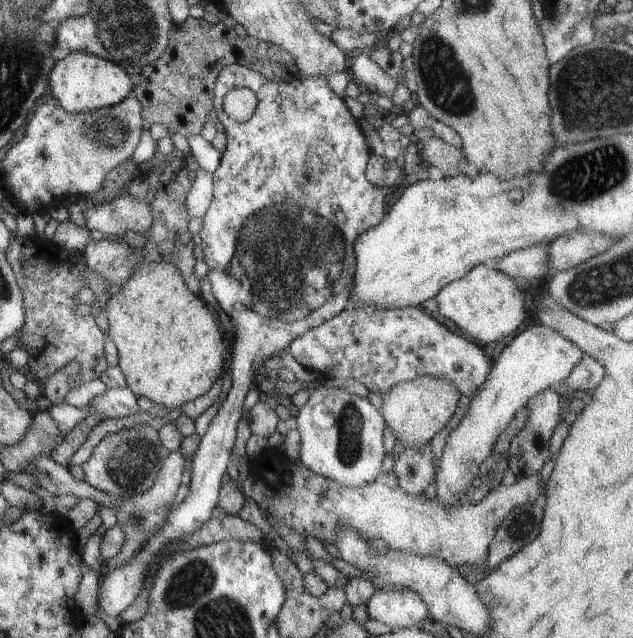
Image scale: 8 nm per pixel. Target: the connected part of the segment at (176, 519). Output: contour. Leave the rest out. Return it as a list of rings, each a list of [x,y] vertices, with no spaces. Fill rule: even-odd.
[[[231,63],[230,65],[225,65],[223,70],[220,70],[219,76],[217,77],[215,88],[214,88],[214,110],[213,116],[215,120],[220,120],[223,123],[227,144],[225,152],[223,152],[220,158],[219,166],[215,172],[212,172],[214,189],[211,204],[202,218],[204,225],[203,229],[200,231],[202,248],[204,253],[204,261],[207,266],[209,266],[209,272],[207,274],[209,280],[211,281],[211,288],[213,291],[213,296],[215,300],[219,303],[220,308],[229,316],[231,323],[233,324],[234,333],[234,345],[232,352],[232,362],[231,362],[231,388],[227,392],[227,396],[222,400],[221,406],[219,407],[217,414],[212,418],[208,425],[208,429],[204,436],[200,440],[198,449],[195,454],[190,458],[189,463],[191,465],[191,479],[189,482],[189,492],[185,496],[185,500],[175,506],[170,510],[167,518],[161,526],[161,528],[146,542],[146,545],[137,551],[137,554],[131,557],[123,565],[115,568],[112,571],[106,571],[103,578],[100,579],[100,584],[98,588],[98,599],[99,599],[99,610],[97,610],[96,615],[102,619],[105,616],[117,616],[120,615],[126,608],[129,608],[135,598],[139,596],[141,588],[145,586],[145,576],[149,574],[149,568],[153,566],[153,562],[157,562],[157,558],[161,557],[161,550],[165,550],[165,546],[172,545],[173,542],[181,542],[183,538],[187,538],[189,534],[193,534],[195,530],[205,526],[205,522],[209,522],[213,518],[213,510],[217,505],[219,490],[227,471],[227,466],[231,460],[231,453],[233,450],[233,445],[236,441],[237,424],[241,420],[241,413],[243,410],[243,401],[246,394],[250,389],[256,385],[258,380],[258,375],[263,370],[264,362],[267,358],[271,358],[278,354],[279,352],[288,348],[289,344],[295,340],[298,336],[305,334],[307,330],[311,328],[317,328],[321,326],[323,322],[335,318],[342,310],[347,309],[351,306],[351,288],[353,288],[353,278],[356,270],[356,260],[355,258],[355,247],[354,242],[357,237],[360,237],[366,230],[377,226],[380,222],[385,220],[385,201],[387,199],[387,194],[384,192],[384,188],[380,188],[377,185],[371,184],[365,176],[366,166],[372,153],[370,146],[365,142],[365,135],[363,134],[362,128],[360,127],[360,121],[353,118],[353,114],[349,112],[349,107],[346,105],[344,99],[339,98],[331,88],[329,88],[328,79],[322,76],[298,76],[295,80],[288,83],[276,83],[270,81],[265,76],[257,74],[254,70],[247,68],[245,65],[240,65],[237,63]],[[247,87],[249,90],[253,90],[257,96],[257,106],[255,107],[255,112],[253,116],[247,120],[247,122],[237,122],[234,118],[231,118],[224,111],[224,96],[231,89]]]

